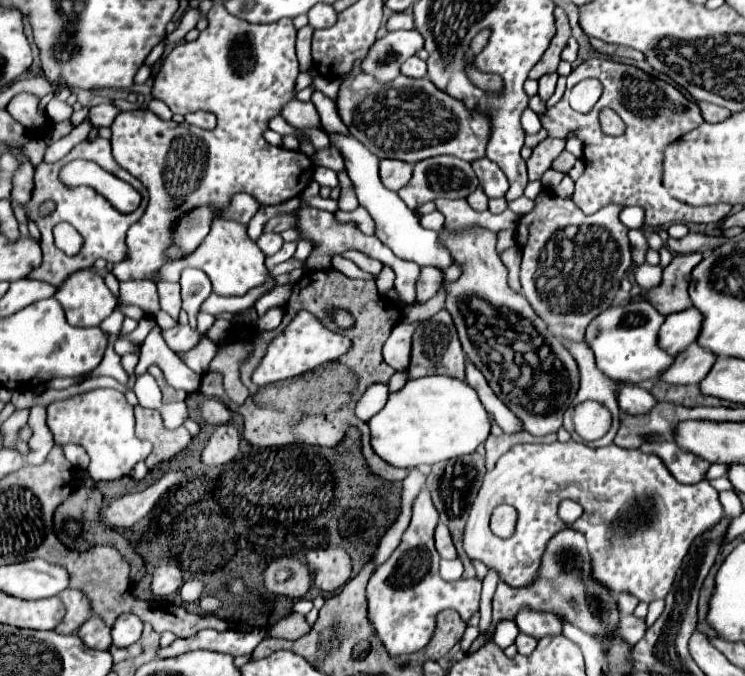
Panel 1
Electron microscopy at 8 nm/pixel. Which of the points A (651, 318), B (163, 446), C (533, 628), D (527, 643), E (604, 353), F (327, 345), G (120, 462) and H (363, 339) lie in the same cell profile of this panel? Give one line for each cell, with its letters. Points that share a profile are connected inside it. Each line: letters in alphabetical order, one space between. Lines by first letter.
A E
B
C
D
F
G
H

